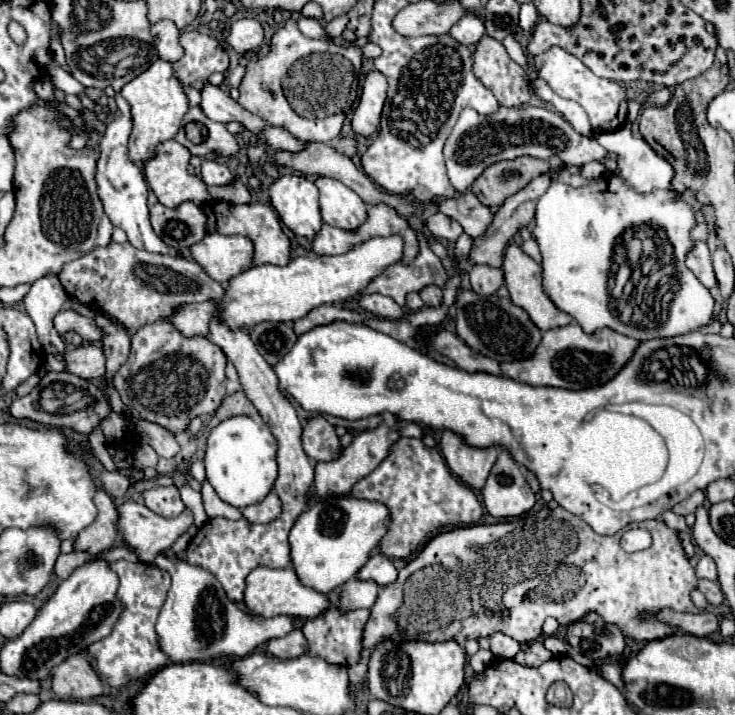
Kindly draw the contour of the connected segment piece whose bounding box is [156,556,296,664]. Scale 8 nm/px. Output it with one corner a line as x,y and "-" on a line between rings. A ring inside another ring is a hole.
166,558
156,562
172,576
168,598
162,606
156,622
156,632
166,656
180,664
192,660
208,660
218,656
248,656
256,646
266,644
270,638
282,638
296,628
296,618
280,614
274,618
256,618
242,610
238,604
228,600
222,586
210,572
188,564
180,558

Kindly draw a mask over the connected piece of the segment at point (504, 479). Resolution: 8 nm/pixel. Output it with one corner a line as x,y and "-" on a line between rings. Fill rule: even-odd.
500,450
498,460
482,488
484,506
494,518
514,518
532,510
536,498
522,474
522,468
512,460
508,450

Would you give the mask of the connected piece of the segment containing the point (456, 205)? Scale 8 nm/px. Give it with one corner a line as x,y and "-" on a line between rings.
470,190
460,194
458,198
440,200
440,202
436,202
436,206
442,214
458,220
462,224
464,232
472,238
480,236
492,220
492,212
486,206
482,206
480,200

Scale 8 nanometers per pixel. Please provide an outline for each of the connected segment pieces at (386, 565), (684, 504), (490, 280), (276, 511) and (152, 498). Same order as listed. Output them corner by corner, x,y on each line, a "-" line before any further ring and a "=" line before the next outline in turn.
376,552
368,558
368,562
358,570
356,578
364,580
364,582
376,582
380,586
392,584
398,576
398,570
394,568
394,564
390,562
390,558
386,558
384,554
=
694,492
690,498
686,498
686,500
682,500
680,504
676,504
674,508
672,508
672,512
676,512
676,514
682,514
682,516
686,516
686,514
690,514
690,512
694,512
700,504
704,502
704,492
=
474,266
470,270
472,290
480,296
492,296
502,286
502,270
490,266
=
270,492
262,502
252,504
252,506
246,506
242,510
242,514
244,514
246,520
260,522
260,524
276,520
280,516
280,512
282,512
282,502
280,502
280,498
278,498
276,492
=
166,486
166,488
154,488
154,490
144,490
142,498
146,502
146,506
162,516
162,518
176,518
182,510
184,504
180,500
180,494
174,486

